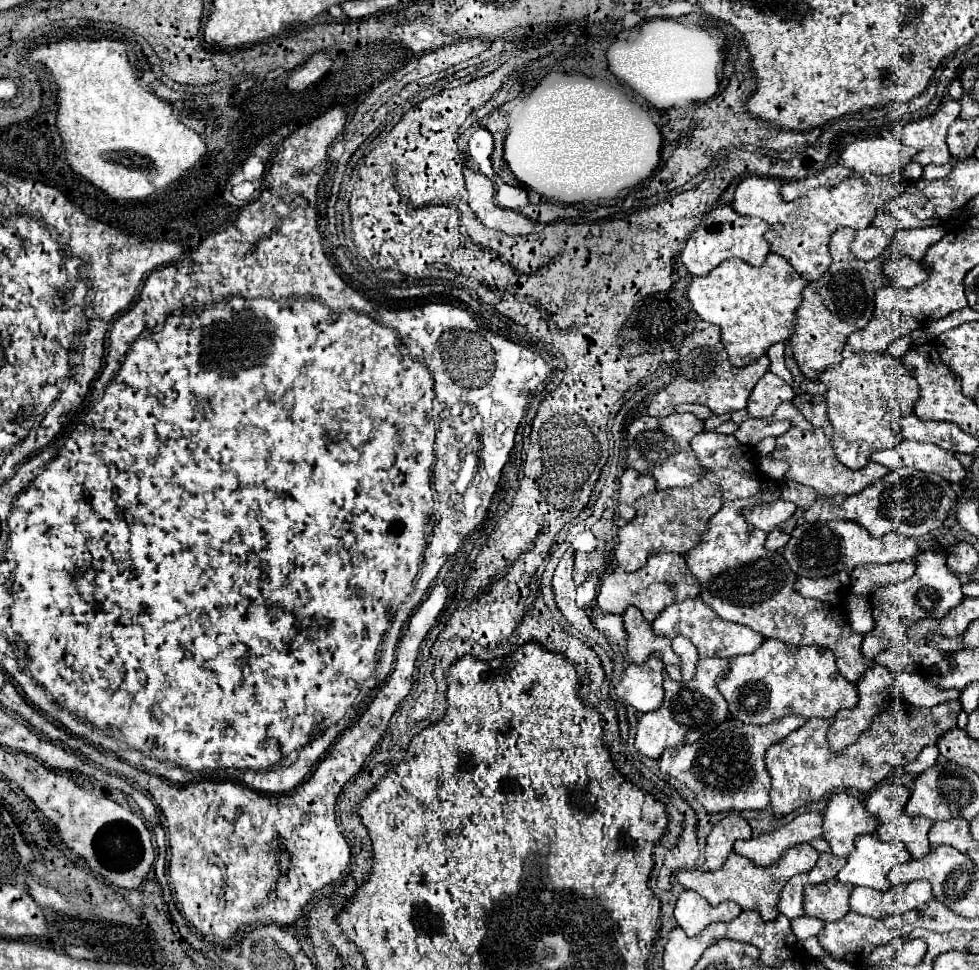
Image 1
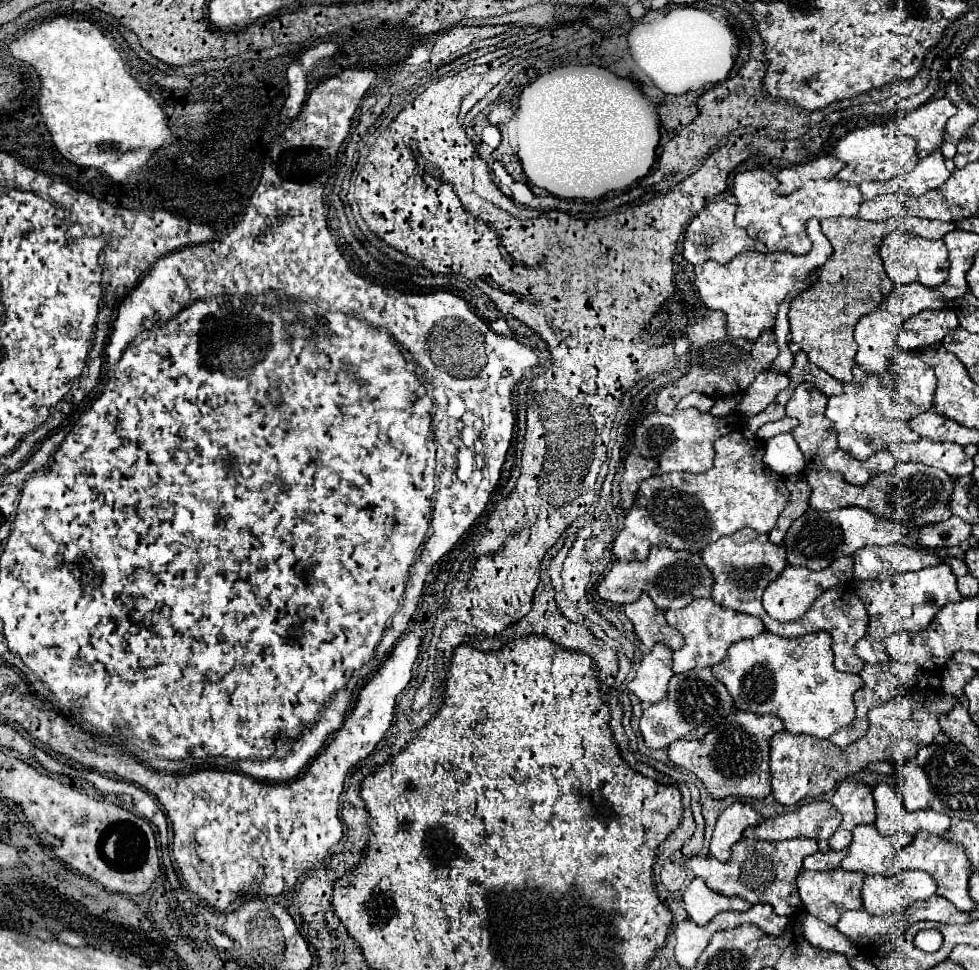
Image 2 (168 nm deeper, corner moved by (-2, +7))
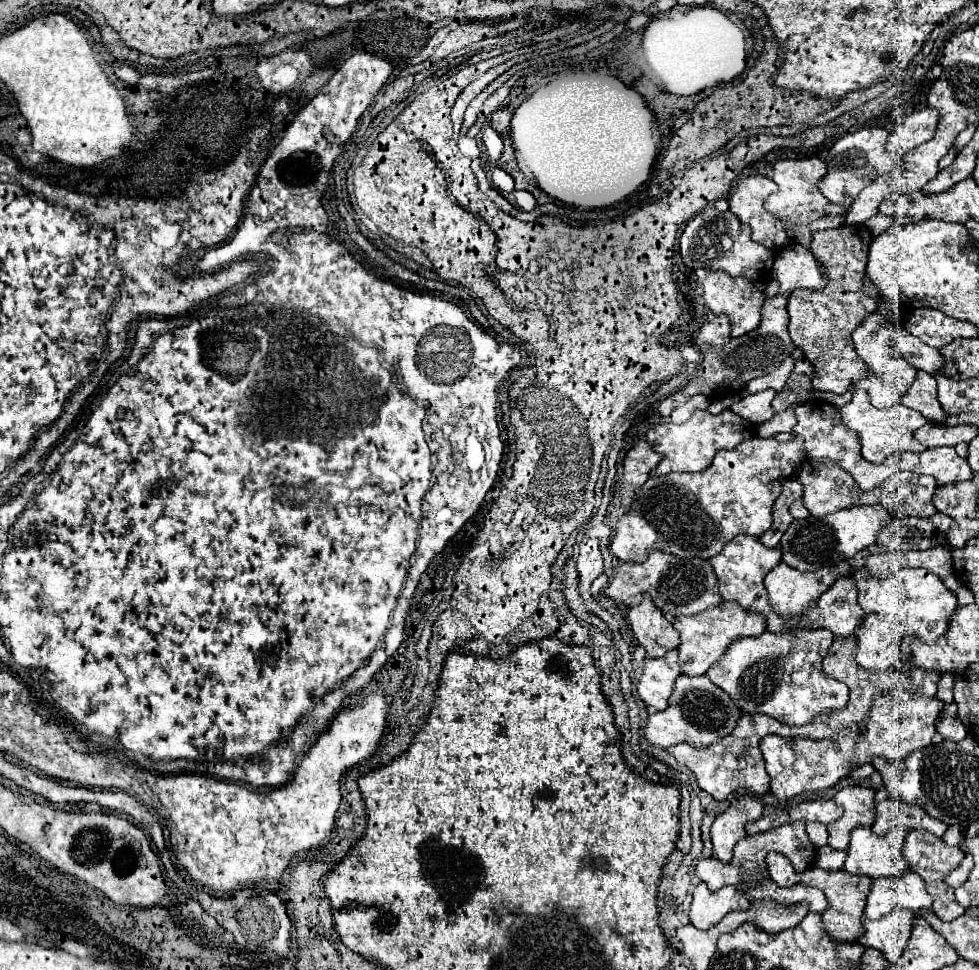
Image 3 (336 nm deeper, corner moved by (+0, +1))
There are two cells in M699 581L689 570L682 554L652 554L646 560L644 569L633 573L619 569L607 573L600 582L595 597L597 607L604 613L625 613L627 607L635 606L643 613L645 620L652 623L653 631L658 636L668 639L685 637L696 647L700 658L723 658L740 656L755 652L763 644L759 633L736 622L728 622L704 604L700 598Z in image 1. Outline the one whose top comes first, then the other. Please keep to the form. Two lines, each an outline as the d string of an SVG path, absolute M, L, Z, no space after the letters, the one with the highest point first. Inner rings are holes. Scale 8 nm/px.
M660 553L652 554L646 560L644 569L633 573L620 571L619 569L607 573L600 582L598 594L595 597L597 607L604 613L625 613L627 607L635 606L643 613L645 620L653 623L657 616L675 602L685 599L700 597L699 581L695 579L689 570L685 557L682 554Z
M700 597L675 602L665 608L652 623L653 631L658 636L668 639L685 637L696 647L700 658L723 658L740 656L755 652L763 644L764 639L759 633L736 622L728 622L701 601Z

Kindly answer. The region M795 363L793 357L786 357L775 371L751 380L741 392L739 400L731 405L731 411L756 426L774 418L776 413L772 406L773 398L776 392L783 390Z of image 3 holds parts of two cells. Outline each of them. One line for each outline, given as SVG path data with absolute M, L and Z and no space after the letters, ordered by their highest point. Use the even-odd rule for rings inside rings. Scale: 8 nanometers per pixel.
M786 357L781 366L777 367L775 371L747 383L747 387L741 392L740 397L749 396L756 392L764 391L764 389L773 389L776 392L781 392L789 374L794 369L795 363L796 361L793 360L793 357Z
M764 389L749 396L739 397L739 400L731 405L731 411L756 426L762 425L776 414L772 406L775 395L776 391L773 389Z

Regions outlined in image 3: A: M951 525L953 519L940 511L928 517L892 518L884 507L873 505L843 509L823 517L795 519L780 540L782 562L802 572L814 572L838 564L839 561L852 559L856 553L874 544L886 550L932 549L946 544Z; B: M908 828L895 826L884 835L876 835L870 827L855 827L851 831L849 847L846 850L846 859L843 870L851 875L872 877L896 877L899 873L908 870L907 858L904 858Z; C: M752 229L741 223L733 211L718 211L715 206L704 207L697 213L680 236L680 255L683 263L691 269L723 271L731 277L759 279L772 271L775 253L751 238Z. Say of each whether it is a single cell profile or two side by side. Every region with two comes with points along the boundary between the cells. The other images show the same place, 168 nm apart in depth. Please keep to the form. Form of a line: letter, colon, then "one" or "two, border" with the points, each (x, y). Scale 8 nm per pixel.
A: two, border (892, 518), (877, 534), (876, 543)
B: one
C: one

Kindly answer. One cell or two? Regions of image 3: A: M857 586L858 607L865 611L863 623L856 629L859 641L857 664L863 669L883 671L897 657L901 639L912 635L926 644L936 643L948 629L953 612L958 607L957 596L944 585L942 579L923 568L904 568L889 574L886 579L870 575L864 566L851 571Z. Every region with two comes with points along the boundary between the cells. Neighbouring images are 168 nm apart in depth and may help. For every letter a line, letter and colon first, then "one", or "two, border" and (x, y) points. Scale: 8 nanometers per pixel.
A: one

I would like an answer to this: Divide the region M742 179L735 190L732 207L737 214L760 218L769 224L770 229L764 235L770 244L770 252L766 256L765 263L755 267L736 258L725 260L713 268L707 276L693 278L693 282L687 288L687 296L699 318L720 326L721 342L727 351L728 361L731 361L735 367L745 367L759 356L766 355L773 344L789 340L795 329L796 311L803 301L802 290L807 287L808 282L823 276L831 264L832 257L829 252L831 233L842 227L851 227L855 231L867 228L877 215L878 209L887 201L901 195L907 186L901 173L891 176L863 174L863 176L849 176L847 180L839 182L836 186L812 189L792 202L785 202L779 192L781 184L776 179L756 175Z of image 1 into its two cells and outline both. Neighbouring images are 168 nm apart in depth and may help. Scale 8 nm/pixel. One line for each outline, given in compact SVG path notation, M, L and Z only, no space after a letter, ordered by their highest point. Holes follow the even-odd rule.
M901 173L891 176L863 174L849 176L836 186L812 189L792 202L785 202L779 192L781 184L776 179L756 175L742 179L734 193L733 210L767 222L770 229L764 238L770 244L770 252L782 256L808 282L819 279L829 269L832 261L829 241L833 231L842 227L855 231L867 228L878 209L901 195L907 186Z
M769 252L765 263L756 267L736 258L723 261L707 276L693 278L687 296L701 320L720 326L728 361L735 367L745 367L766 355L773 344L789 340L795 329L796 311L803 301L802 290L807 284L792 264Z

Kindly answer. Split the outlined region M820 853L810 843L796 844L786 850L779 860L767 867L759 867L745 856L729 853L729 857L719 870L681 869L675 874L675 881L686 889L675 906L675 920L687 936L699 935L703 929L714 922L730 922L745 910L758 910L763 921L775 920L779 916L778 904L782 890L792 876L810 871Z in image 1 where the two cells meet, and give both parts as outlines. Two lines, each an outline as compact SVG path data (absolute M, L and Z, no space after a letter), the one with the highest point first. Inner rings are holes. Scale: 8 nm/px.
M804 842L791 846L775 863L767 867L759 867L751 860L745 859L745 856L732 851L719 870L681 869L676 872L675 881L684 886L686 890L698 892L711 906L717 906L726 901L736 902L743 911L758 910L763 921L770 921L775 920L780 914L778 904L787 881L796 874L810 871L819 856L820 853L815 847Z
M693 890L682 892L675 906L675 920L687 936L699 935L703 929L714 922L730 922L735 920L743 909L736 902L721 902L711 906L703 896Z

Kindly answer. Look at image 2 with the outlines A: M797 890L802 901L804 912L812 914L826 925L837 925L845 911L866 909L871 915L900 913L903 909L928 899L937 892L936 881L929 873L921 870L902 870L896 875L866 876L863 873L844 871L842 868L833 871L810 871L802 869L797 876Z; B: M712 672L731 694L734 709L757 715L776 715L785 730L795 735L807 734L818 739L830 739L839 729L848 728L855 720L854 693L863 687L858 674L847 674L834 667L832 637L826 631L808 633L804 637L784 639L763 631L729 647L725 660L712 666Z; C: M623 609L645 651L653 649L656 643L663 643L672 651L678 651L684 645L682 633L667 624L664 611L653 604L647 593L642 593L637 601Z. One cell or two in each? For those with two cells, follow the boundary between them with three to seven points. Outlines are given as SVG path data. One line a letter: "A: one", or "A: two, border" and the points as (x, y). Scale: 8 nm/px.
A: two, border (865, 875), (860, 888), (862, 908)
B: one
C: one

